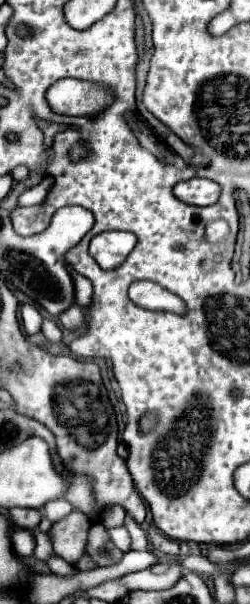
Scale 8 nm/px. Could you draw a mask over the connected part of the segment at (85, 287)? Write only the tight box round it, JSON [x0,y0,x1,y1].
[71,270,93,308]

